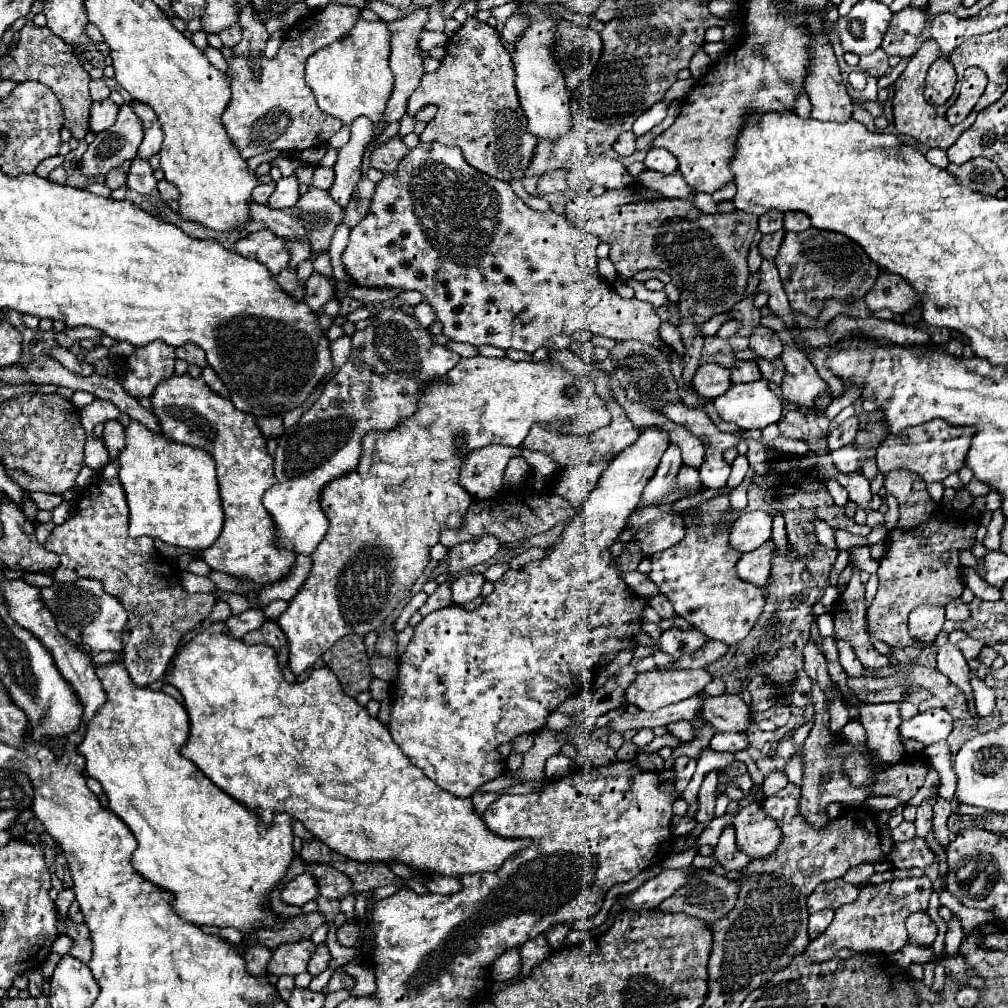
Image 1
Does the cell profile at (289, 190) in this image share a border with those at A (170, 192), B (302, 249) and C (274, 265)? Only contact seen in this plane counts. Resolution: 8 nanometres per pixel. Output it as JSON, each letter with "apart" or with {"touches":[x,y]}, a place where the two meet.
{"A":"apart","B":"apart","C":"apart"}

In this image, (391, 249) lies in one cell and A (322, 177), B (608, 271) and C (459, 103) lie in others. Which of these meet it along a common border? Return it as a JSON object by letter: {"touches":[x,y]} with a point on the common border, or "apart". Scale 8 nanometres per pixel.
{"A":"apart","B":{"touches":[605,279]},"C":{"touches":[466,159]}}

